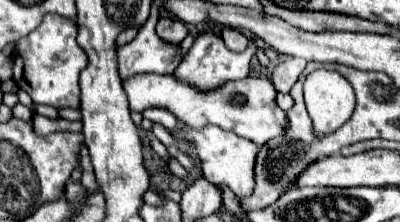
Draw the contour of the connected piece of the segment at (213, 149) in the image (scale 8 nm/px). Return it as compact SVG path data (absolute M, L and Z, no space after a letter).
M147 109L143 113L145 119L153 121L153 123L159 123L163 125L165 129L181 129L183 131L183 139L191 139L195 143L195 153L201 161L201 169L203 169L203 175L209 179L209 181L215 181L215 183L225 183L227 187L231 187L231 191L239 197L249 197L251 195L251 189L255 189L255 157L257 157L257 145L243 139L243 137L237 137L235 133L229 133L229 131L223 131L215 125L207 125L205 129L201 131L195 131L191 127L187 127L185 123L177 121L177 117L173 113L169 113L167 109Z

